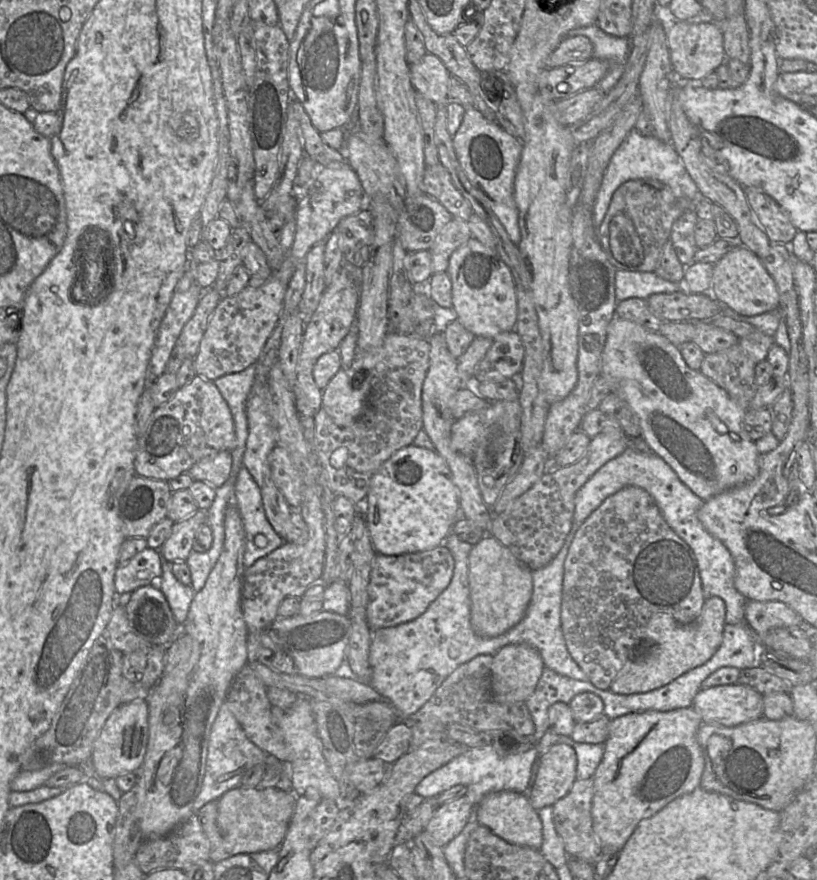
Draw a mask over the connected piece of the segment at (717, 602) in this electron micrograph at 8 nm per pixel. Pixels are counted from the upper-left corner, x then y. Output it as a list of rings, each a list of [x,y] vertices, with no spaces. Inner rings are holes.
[[[716,596],[705,601],[699,618],[689,625],[677,623],[667,613],[653,614],[645,629],[642,645],[619,671],[609,690],[621,695],[646,693],[665,686],[689,670],[705,664],[722,643],[725,614],[725,603]]]

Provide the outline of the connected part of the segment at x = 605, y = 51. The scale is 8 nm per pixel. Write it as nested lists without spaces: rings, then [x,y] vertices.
[[[598,23],[573,29],[572,31],[569,32],[568,36],[573,35],[584,35],[588,37],[593,44],[593,57],[608,60],[611,63],[609,71],[596,86],[603,93],[605,94],[608,93],[616,86],[616,84],[618,83],[618,81],[620,80],[620,78],[624,73],[625,65],[628,61],[628,55],[630,52],[630,37],[618,37],[610,35],[605,31],[603,31],[599,27]]]

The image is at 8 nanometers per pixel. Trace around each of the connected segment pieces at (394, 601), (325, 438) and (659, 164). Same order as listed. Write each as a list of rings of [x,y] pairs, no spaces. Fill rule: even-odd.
[[[440,545],[430,550],[399,556],[376,555],[369,583],[367,621],[372,630],[398,626],[421,616],[449,586],[454,559],[449,549]]]
[[[390,332],[385,336],[383,342],[375,349],[372,349],[370,351],[357,352],[351,364],[351,367],[349,369],[344,369],[346,370],[346,372],[349,372],[353,385],[357,387],[359,391],[364,393],[365,410],[362,417],[349,427],[341,427],[337,425],[323,407],[318,410],[314,417],[316,424],[315,450],[317,452],[321,466],[328,474],[328,484],[335,495],[345,496],[356,506],[363,504],[368,495],[371,480],[374,474],[380,469],[382,464],[386,462],[398,450],[409,445],[413,445],[415,437],[417,436],[419,431],[423,429],[422,389],[424,380],[429,369],[429,358],[430,343],[428,339],[413,335],[404,335],[398,332]]]
[[[633,129],[613,154],[596,196],[593,205],[593,223],[597,231],[607,213],[614,192],[626,181],[643,178],[663,182],[671,188],[676,197],[688,199],[703,197],[672,143],[664,143],[652,135],[643,136]]]

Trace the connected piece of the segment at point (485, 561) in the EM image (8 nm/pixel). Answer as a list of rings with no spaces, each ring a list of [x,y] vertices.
[[[486,535],[472,546],[468,558],[468,578],[470,622],[475,634],[483,638],[496,637],[523,619],[533,592],[532,570],[494,537]]]

